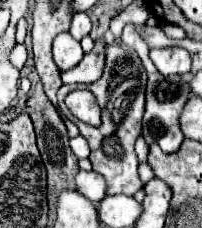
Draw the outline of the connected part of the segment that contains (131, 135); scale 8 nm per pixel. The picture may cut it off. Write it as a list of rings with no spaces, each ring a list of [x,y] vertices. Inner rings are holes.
[[[106,42],[106,64],[104,64],[102,76],[92,84],[60,86],[58,90],[58,107],[68,120],[72,120],[78,126],[80,134],[88,140],[90,150],[92,150],[90,152],[92,168],[94,168],[94,172],[104,176],[108,194],[134,196],[142,188],[142,182],[138,178],[138,160],[134,154],[134,142],[140,136],[140,120],[144,114],[144,88],[146,88],[146,70],[144,70],[140,58],[118,42],[110,42],[110,44]],[[74,88],[86,88],[96,96],[96,100],[102,108],[100,126],[96,126],[96,128],[88,126],[70,114],[70,110],[64,104],[64,99]]]

